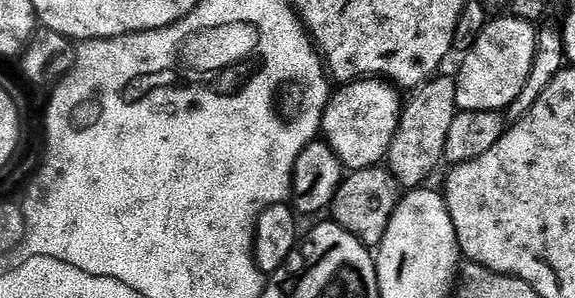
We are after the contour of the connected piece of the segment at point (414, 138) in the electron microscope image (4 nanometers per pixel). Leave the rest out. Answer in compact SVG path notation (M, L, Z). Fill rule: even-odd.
M443 76L435 77L433 80L425 83L425 85L423 85L421 89L419 89L417 93L415 93L419 94L416 95L415 98L411 100L411 102L409 99L409 101L405 103L404 111L402 113L402 123L398 126L398 131L396 132L396 136L394 137L394 142L390 145L390 153L388 155L388 169L390 173L393 174L394 179L397 180L399 187L405 188L407 191L425 187L427 183L429 183L426 181L429 180L430 173L432 173L438 165L443 165L444 159L446 157L446 141L448 140L448 132L452 128L452 120L454 119L455 114L459 113L459 108L457 106L457 84L455 82L455 79L450 76L449 78L442 77Z

